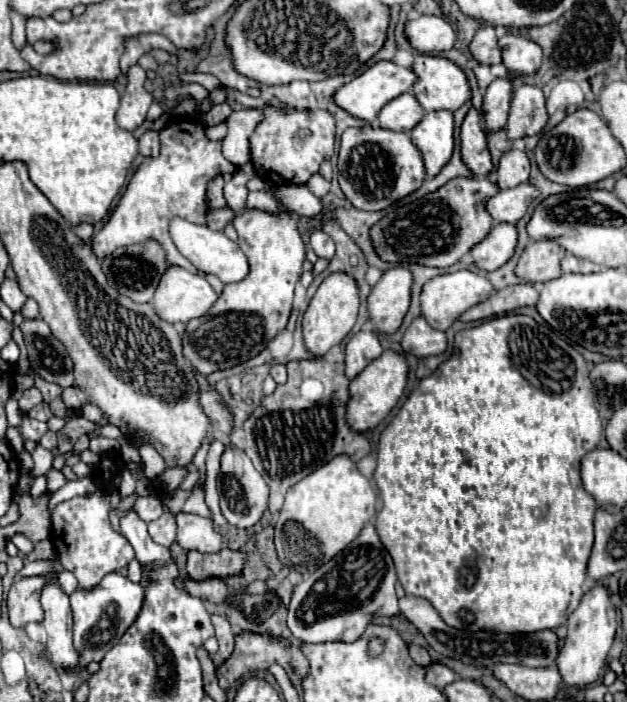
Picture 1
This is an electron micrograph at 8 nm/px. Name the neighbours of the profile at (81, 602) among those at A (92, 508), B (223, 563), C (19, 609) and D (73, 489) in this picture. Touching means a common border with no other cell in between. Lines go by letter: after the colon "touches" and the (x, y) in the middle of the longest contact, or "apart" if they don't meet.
A: touches (100, 580)
B: apart
C: apart
D: apart

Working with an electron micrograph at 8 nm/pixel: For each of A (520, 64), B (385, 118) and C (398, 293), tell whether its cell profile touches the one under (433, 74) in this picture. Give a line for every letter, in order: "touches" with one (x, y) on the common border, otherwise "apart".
A: apart
B: touches (418, 101)
C: apart

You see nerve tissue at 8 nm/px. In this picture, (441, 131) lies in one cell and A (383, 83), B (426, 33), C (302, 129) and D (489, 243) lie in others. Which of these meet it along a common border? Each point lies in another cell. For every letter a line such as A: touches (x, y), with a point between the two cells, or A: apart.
A: apart
B: apart
C: apart
D: apart

